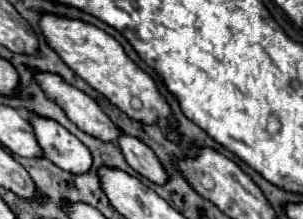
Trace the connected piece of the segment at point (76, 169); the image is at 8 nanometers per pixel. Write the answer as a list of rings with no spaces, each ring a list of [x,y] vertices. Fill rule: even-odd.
[[[32,112],[28,114],[28,122],[32,126],[34,138],[44,158],[52,160],[62,170],[74,174],[82,174],[92,166],[92,156],[88,148],[76,136],[72,136],[64,126]]]

